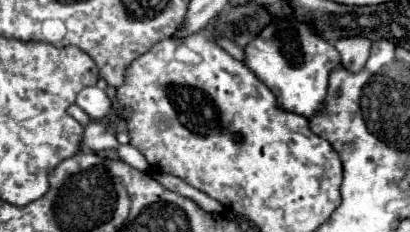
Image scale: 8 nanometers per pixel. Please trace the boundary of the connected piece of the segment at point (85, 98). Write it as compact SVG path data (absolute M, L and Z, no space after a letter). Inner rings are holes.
M90 86L90 88L84 88L78 98L76 98L76 104L92 118L92 120L102 120L106 118L110 112L112 112L112 102L108 100L106 92L96 88L96 86Z

